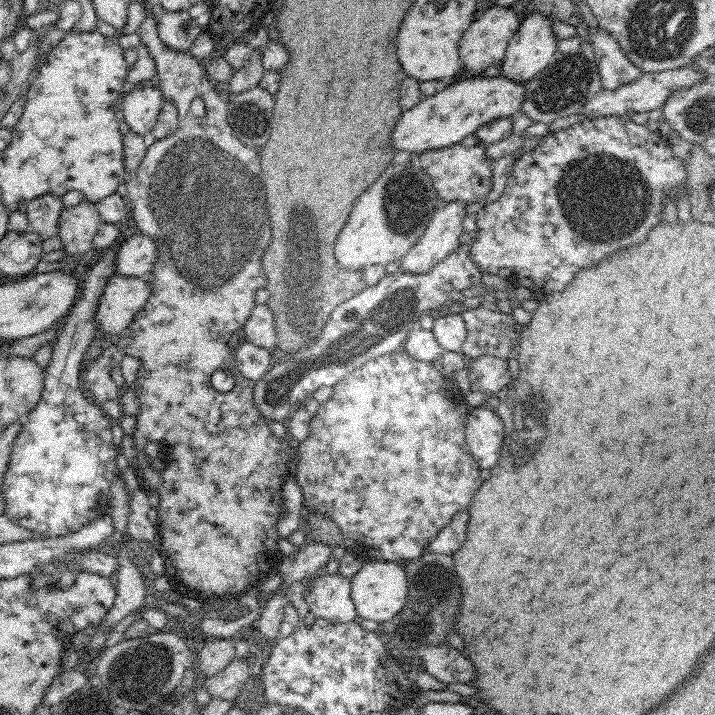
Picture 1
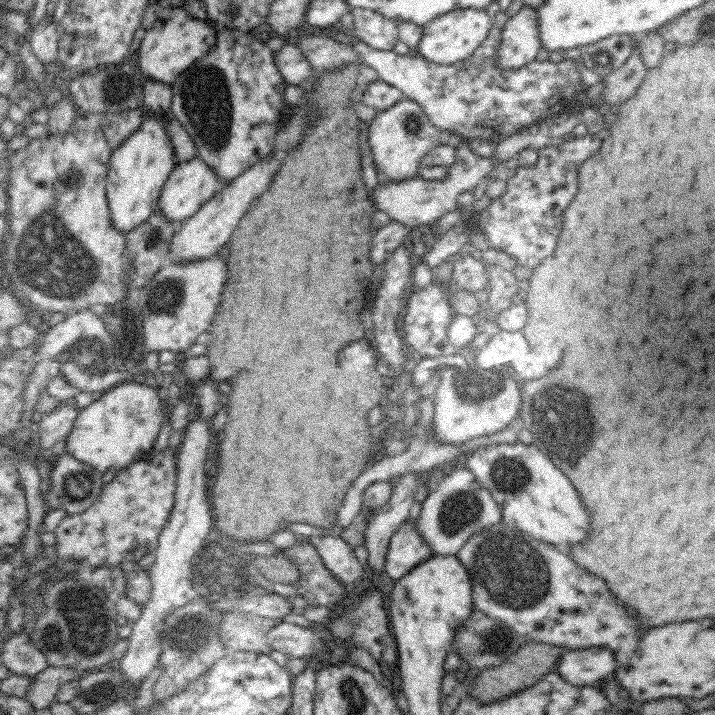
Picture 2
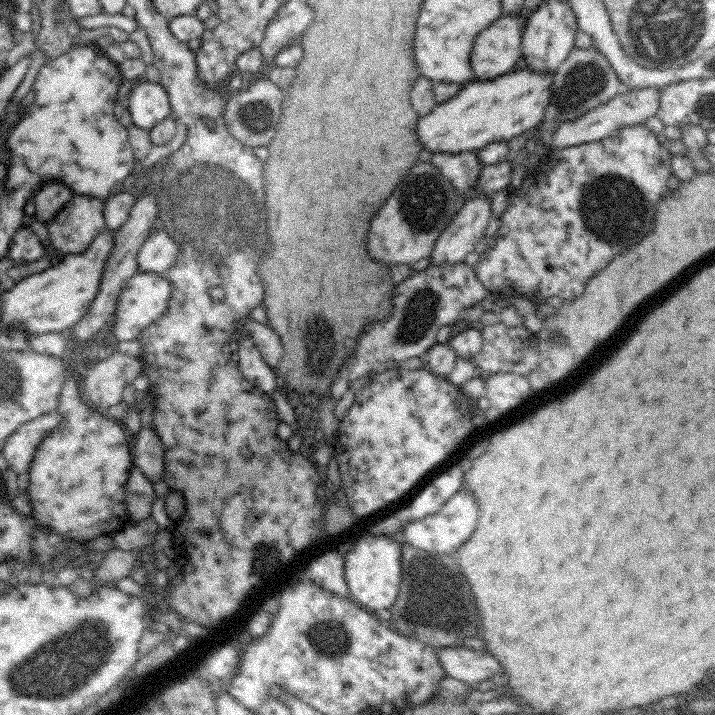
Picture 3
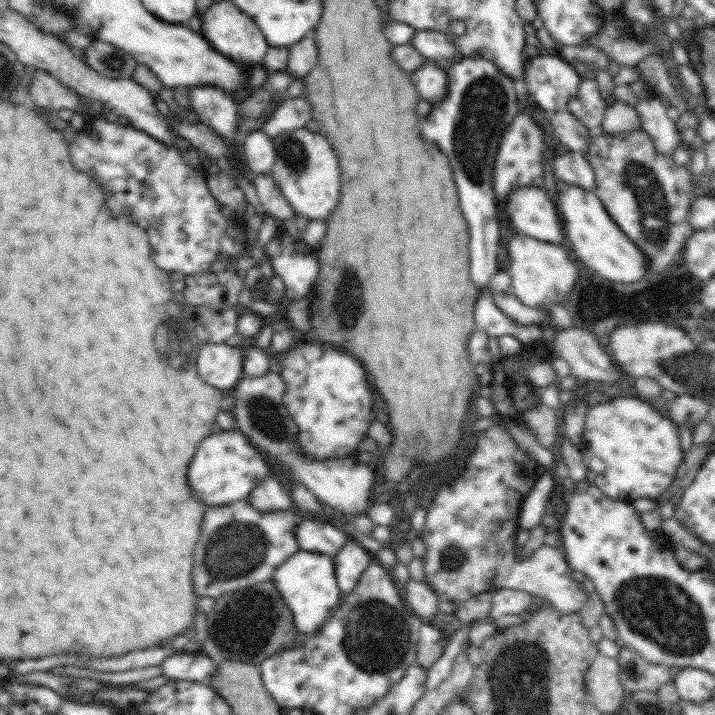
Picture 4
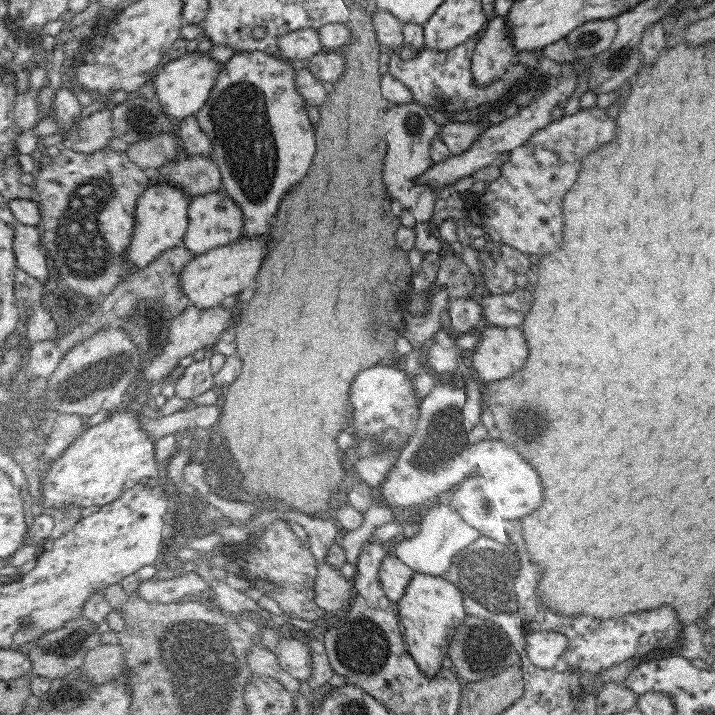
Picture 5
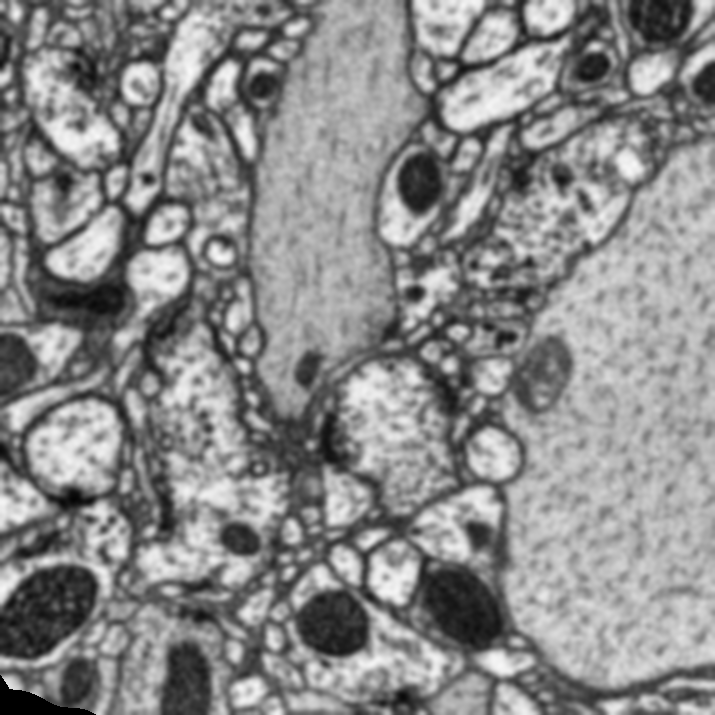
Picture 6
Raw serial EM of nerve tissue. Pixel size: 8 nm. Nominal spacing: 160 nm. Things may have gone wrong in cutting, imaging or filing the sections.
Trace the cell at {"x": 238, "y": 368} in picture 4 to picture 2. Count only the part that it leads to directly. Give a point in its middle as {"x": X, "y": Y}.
{"x": 509, "y": 350}

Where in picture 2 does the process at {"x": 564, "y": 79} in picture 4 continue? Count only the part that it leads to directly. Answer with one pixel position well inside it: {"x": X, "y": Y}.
{"x": 176, "y": 41}

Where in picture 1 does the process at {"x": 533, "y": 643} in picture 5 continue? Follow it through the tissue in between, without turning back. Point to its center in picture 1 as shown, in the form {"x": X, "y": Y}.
{"x": 443, "y": 662}

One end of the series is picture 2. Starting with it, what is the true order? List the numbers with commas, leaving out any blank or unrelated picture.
2, 5, 4, 6, 3, 1

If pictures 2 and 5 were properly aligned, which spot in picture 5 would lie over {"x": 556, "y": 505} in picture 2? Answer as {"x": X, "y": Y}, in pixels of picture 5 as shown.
{"x": 530, "y": 496}

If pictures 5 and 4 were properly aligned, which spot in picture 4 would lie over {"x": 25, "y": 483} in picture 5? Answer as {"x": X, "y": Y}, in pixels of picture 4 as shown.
{"x": 694, "y": 454}

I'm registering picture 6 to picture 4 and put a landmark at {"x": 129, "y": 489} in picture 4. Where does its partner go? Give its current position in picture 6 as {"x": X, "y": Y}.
{"x": 596, "y": 484}

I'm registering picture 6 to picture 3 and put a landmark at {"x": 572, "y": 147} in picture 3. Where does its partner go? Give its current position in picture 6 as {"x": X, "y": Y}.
{"x": 567, "y": 138}

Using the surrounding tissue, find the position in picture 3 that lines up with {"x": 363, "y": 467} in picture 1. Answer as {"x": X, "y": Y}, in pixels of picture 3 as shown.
{"x": 377, "y": 484}

